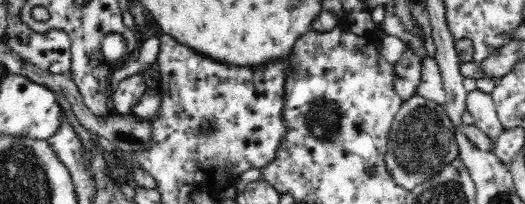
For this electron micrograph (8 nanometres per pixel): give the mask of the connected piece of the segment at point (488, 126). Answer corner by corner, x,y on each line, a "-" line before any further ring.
478,89
468,92
466,109
472,114
473,124
484,132
488,141
492,142
492,152
494,152
495,143
505,129
497,116
491,93
485,93

